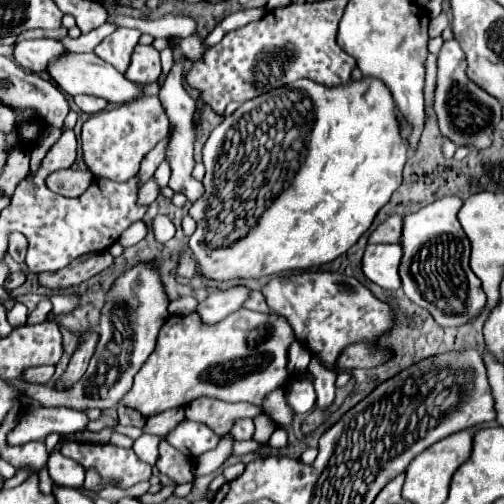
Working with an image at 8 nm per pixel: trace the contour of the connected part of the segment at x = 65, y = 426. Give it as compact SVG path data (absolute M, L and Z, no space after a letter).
M32 409L22 415L14 433L8 435L8 441L12 441L12 445L24 445L28 441L44 439L50 433L62 435L82 431L86 425L88 417L74 409Z

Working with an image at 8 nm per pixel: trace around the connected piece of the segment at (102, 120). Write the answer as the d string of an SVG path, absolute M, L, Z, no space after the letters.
M140 97L140 101L132 101L132 105L100 111L92 115L82 127L84 163L98 177L126 181L128 177L138 173L144 155L164 139L168 125L168 115L158 97Z

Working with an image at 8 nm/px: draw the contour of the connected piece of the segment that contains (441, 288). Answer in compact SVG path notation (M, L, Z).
M450 195L404 217L404 233L400 241L404 245L404 263L400 265L402 289L408 299L428 309L440 325L468 323L480 313L486 299L480 279L476 279L468 267L470 241L456 219L462 203L460 197Z

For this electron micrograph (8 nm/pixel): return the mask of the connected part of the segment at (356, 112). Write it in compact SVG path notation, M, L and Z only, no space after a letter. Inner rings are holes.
M362 77L358 81L348 81L344 85L320 85L310 79L298 79L290 85L272 89L264 95L258 95L256 99L250 99L242 103L230 117L226 117L208 137L204 145L204 165L206 165L206 177L204 177L204 187L206 193L202 201L196 201L196 205L190 207L190 215L196 219L198 229L190 237L188 245L192 249L192 255L200 263L202 275L210 279L258 279L266 275L278 275L284 271L304 271L312 267L320 267L324 263L334 261L342 253L346 253L364 231L372 225L376 213L390 201L392 193L398 189L402 181L402 169L408 157L408 145L402 139L400 133L400 121L396 115L396 105L392 99L390 89L376 77Z

